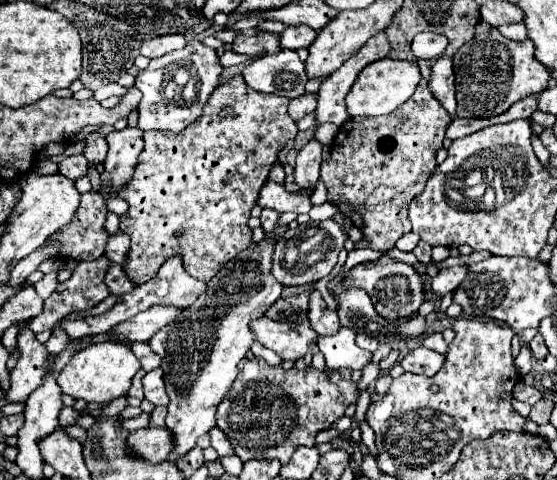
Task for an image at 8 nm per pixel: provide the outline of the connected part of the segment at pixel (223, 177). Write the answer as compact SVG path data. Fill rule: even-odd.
M241 74L233 76L229 82L221 84L221 88L217 88L217 92L213 92L213 96L209 98L209 102L205 104L205 112L203 116L191 124L191 128L185 128L183 132L179 134L173 134L173 132L167 132L167 130L149 130L143 134L143 140L145 140L145 148L143 152L139 154L139 162L135 166L135 174L131 178L131 182L127 184L127 188L123 188L119 192L119 198L123 198L127 204L129 204L129 212L125 216L121 216L121 230L125 234L131 236L131 252L129 252L129 260L125 262L125 272L127 276L137 282L137 284L145 284L147 280L151 280L155 274L157 274L157 268L161 262L165 262L165 258L169 258L173 252L179 252L183 254L183 260L185 260L185 270L197 278L197 280L203 280L203 282L209 282L221 268L225 262L229 262L231 258L235 258L241 250L249 248L251 246L251 228L247 226L247 220L249 220L249 212L251 208L257 204L257 198L259 198L259 192L263 188L263 184L267 182L267 176L269 176L269 170L271 166L275 164L277 160L277 154L283 150L285 142L295 138L297 136L297 124L291 120L291 116L287 114L287 106L289 106L289 100L283 98L283 96L277 96L277 94L263 94L263 92L257 92L257 90L251 90L247 88L245 80Z

